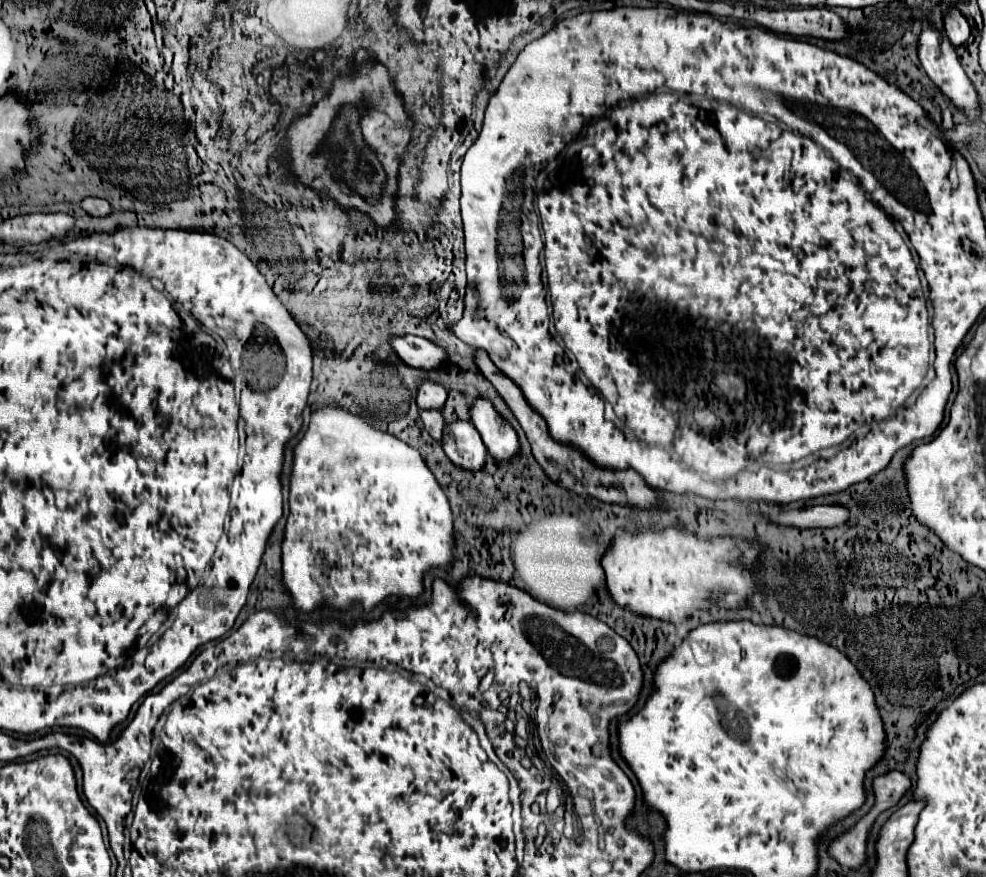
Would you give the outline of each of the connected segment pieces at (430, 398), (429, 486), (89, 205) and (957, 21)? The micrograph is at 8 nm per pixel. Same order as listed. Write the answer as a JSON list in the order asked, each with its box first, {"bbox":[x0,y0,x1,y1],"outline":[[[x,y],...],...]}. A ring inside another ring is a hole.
[{"bbox":[416,379,446,409],"outline":[[[430,379],[416,381],[416,403],[420,409],[440,409],[446,401],[446,389]]]},{"bbox":[282,405,452,612],"outline":[[[334,405],[312,413],[312,421],[310,421],[306,435],[294,447],[294,467],[292,467],[292,477],[290,477],[290,515],[288,515],[286,531],[284,531],[284,543],[282,543],[284,585],[292,593],[296,609],[312,611],[323,602],[331,608],[345,612],[351,608],[352,601],[360,601],[362,607],[370,611],[388,595],[416,597],[422,591],[422,573],[430,567],[446,567],[450,563],[450,557],[452,557],[452,545],[448,545],[452,543],[450,539],[452,539],[452,513],[450,513],[448,499],[416,449],[408,447],[404,441],[388,433],[382,433],[370,427],[364,419],[344,409],[338,409]]]},{"bbox":[80,197,110,217],"outline":[[[86,197],[80,207],[92,215],[92,217],[106,217],[110,213],[110,203],[106,199],[98,199],[98,197]]]},{"bbox":[944,9,970,47],"outline":[[[948,9],[944,13],[944,31],[954,47],[962,45],[970,37],[970,23],[958,9]]]}]

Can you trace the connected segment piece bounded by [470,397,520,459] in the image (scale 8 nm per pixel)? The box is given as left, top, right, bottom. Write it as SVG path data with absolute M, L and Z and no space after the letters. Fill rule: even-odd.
M474 397L470 405L470 421L482 435L482 441L492 457L510 459L518 453L520 443L516 431L486 397Z

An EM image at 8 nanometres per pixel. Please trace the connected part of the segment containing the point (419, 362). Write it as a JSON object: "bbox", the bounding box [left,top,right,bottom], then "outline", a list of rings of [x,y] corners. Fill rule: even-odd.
{"bbox":[390,335,448,369],"outline":[[[404,335],[404,337],[392,337],[390,339],[392,349],[396,349],[396,355],[412,367],[422,369],[438,369],[444,367],[448,361],[448,355],[442,347],[436,343],[416,337],[416,335]]]}

